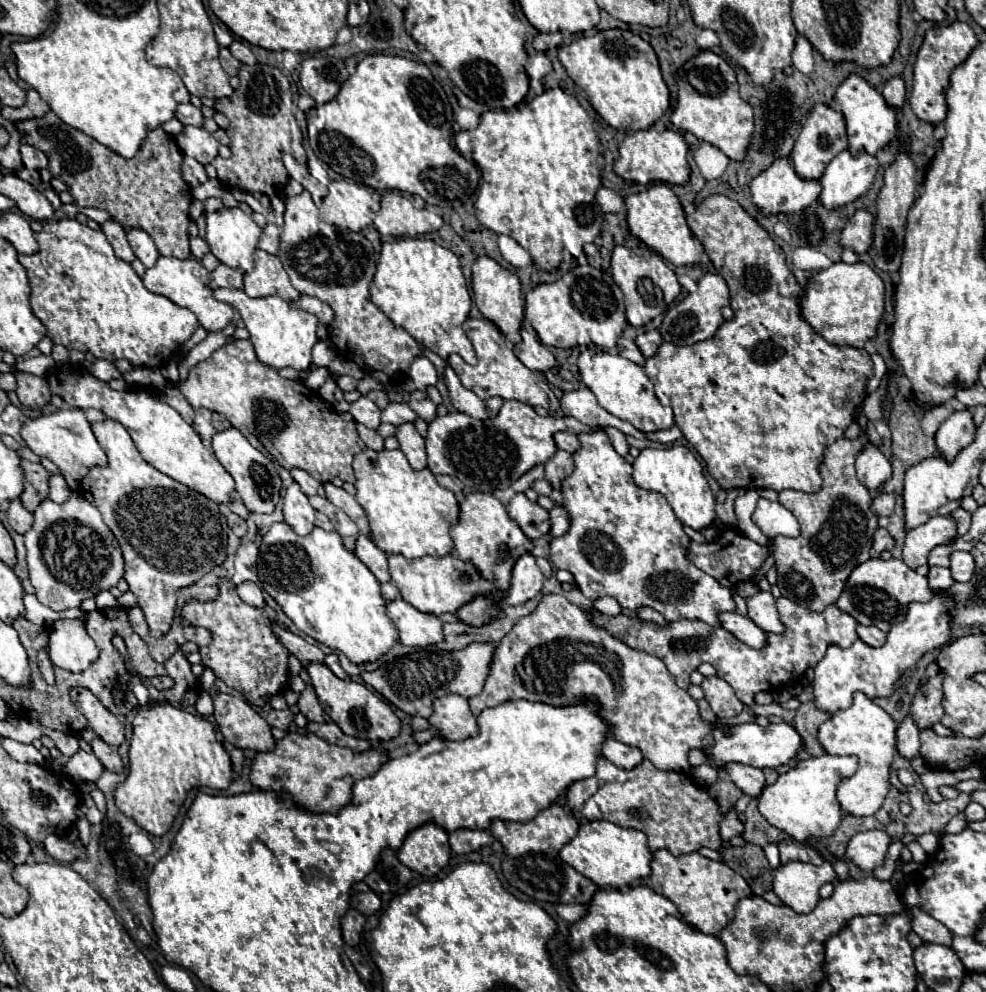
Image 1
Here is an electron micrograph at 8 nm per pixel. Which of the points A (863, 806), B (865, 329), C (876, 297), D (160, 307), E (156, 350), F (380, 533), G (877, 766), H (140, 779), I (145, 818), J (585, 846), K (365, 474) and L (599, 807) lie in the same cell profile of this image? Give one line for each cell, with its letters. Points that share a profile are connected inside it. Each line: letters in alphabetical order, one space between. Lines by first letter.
A G
B C
D E
F K
H I
J
L

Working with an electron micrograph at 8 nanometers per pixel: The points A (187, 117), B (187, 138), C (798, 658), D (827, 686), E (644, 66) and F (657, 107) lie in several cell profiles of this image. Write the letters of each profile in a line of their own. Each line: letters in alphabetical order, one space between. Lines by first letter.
A
B
C
D
E F

